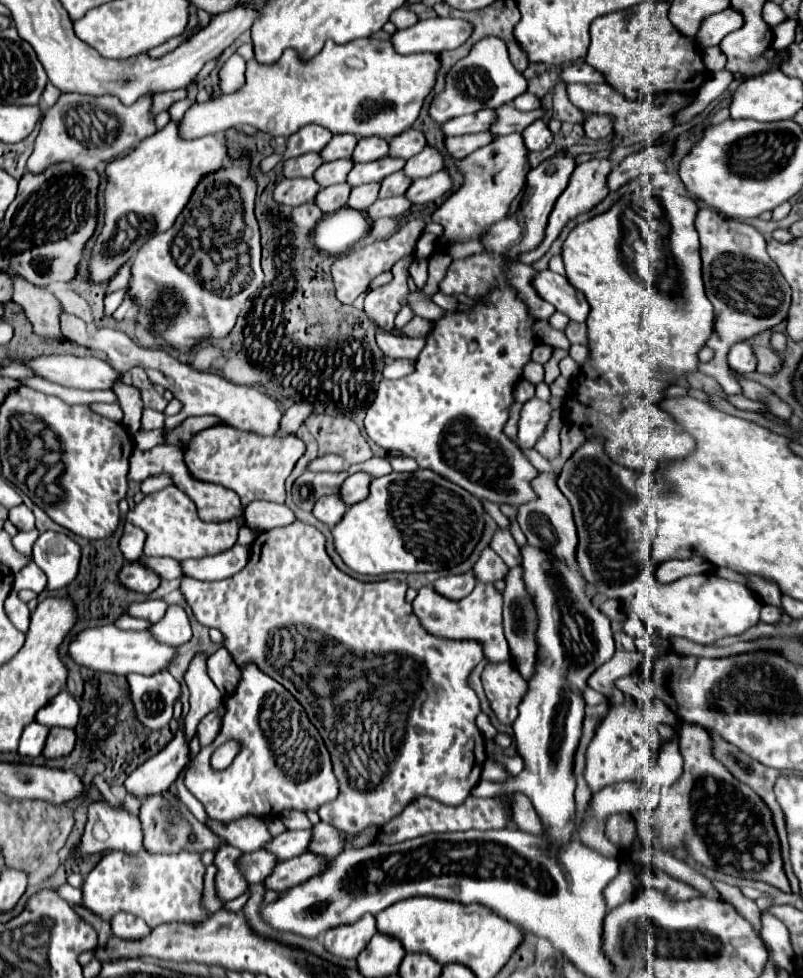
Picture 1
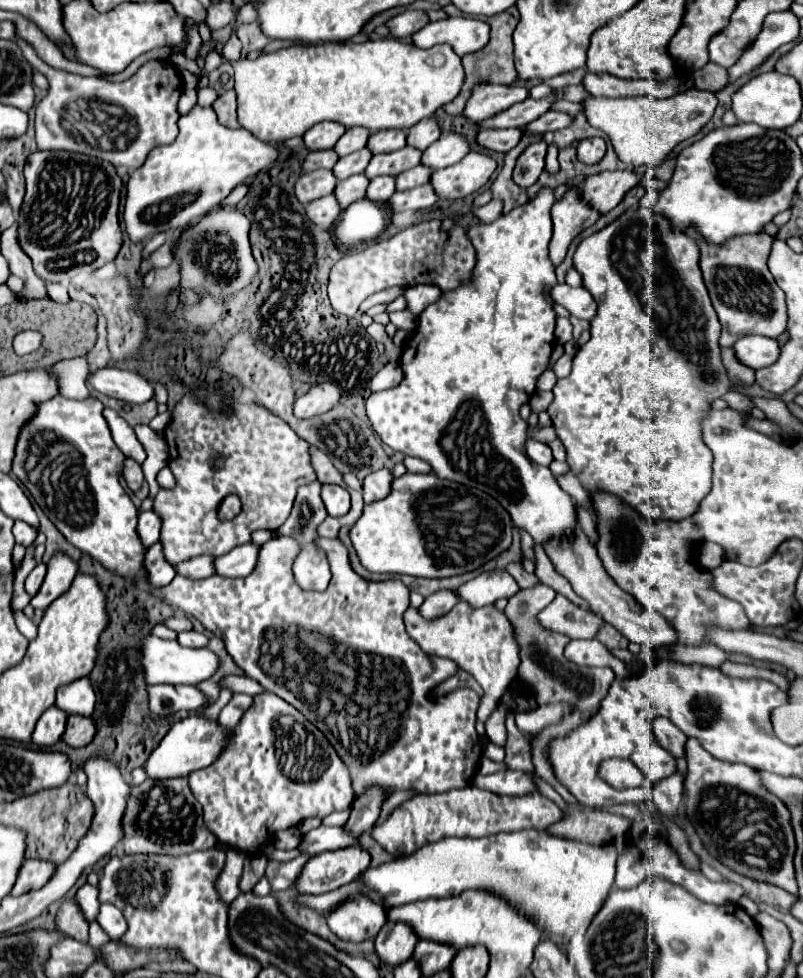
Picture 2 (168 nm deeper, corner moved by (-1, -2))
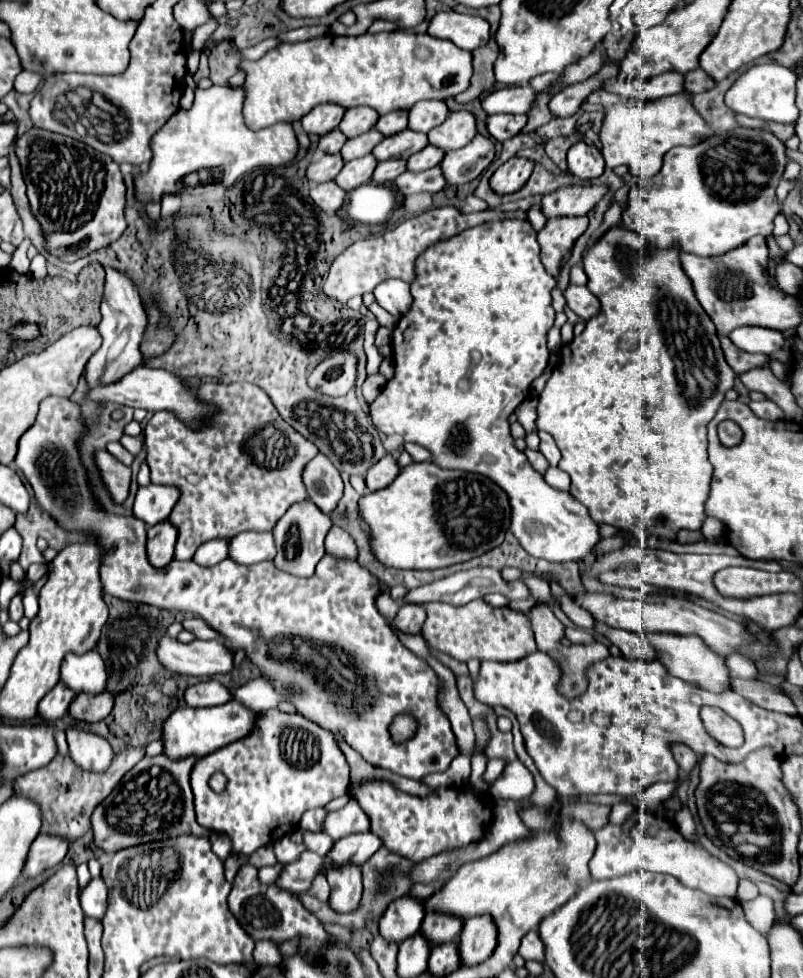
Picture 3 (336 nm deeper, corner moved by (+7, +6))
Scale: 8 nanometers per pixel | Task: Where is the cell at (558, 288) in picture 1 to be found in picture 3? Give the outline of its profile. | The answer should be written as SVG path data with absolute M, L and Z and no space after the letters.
M570 284L566 290L564 290L564 298L566 298L566 304L572 312L576 312L580 318L588 320L592 316L596 316L598 308L600 308L600 302L598 298L586 288L586 286L576 286L576 284Z

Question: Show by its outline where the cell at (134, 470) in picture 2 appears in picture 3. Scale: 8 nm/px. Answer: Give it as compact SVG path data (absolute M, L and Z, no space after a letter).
M108 450L96 452L96 464L102 472L102 480L108 486L112 498L116 502L124 502L128 496L128 486L130 486L130 468L124 466L118 458L114 458Z

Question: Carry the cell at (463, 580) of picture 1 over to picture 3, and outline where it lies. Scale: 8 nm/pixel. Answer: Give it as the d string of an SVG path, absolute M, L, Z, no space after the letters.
M402 604L400 612L394 620L394 626L404 632L410 632L410 634L420 634L424 622L426 622L426 606L424 604Z

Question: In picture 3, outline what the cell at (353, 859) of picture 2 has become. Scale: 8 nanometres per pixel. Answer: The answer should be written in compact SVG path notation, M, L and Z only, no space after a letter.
M372 832L350 834L350 836L334 842L330 852L324 856L322 874L326 874L330 868L338 868L338 866L346 866L346 864L362 866L380 846L382 846L380 838Z

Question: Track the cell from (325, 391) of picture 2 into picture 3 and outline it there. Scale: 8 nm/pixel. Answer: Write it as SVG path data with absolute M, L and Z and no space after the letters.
M336 352L322 360L308 376L308 386L320 390L326 396L344 396L354 388L356 380L356 356L350 352Z

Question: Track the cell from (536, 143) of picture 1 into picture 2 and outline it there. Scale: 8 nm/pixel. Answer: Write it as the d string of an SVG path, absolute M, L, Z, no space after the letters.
M538 142L538 144L532 144L528 146L522 156L518 158L516 162L516 168L514 168L514 174L512 174L512 180L520 186L520 188L528 188L532 186L540 172L544 170L544 158L546 158L546 142Z

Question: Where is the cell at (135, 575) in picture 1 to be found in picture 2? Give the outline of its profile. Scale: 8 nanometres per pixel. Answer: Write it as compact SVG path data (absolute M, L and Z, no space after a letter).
M156 542L154 546L148 548L144 566L146 566L146 570L148 570L148 580L150 580L150 584L156 586L156 588L168 586L168 584L172 582L172 578L176 576L174 566L168 564L168 560L164 558L164 552L162 552L160 542Z

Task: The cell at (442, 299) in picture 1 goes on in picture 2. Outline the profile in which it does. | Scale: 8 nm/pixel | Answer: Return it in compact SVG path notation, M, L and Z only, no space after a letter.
M412 286L404 290L404 298L406 298L406 308L418 316L426 306L430 306L432 302L438 300L442 292L436 290L436 286Z

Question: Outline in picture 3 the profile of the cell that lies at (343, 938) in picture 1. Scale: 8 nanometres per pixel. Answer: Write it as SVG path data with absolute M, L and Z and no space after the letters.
M340 866L336 870L328 870L326 878L328 878L328 884L332 888L330 900L328 900L330 908L336 910L336 912L342 912L342 914L358 910L360 900L362 900L362 872L360 872L360 868L356 868L356 866Z

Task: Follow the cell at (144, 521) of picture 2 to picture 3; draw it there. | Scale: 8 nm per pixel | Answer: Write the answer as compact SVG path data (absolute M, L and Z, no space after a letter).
M140 486L134 500L134 516L140 518L146 526L154 526L168 518L176 500L178 490L174 486Z

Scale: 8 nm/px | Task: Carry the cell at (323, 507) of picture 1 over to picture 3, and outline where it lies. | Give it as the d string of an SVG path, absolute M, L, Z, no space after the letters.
M318 454L308 462L304 468L304 484L308 490L308 498L324 512L332 514L342 498L342 478L334 464L324 456Z

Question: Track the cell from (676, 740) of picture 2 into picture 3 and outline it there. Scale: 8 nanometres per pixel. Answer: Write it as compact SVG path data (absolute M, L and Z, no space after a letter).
M672 744L672 754L674 754L674 760L678 762L680 770L686 772L686 774L688 774L688 772L696 766L696 762L698 762L696 752L692 752L692 748L688 748L686 744Z

